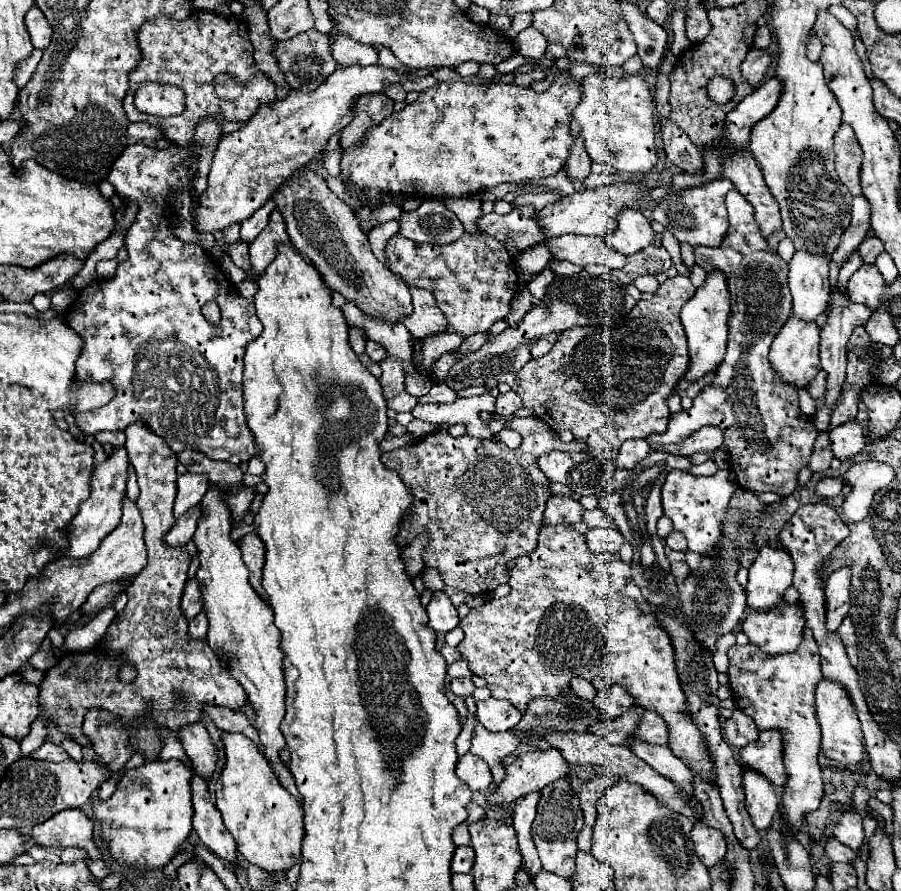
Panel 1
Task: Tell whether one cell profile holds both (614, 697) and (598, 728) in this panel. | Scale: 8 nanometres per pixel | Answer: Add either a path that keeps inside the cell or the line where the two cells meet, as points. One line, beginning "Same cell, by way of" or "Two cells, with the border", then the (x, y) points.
Two cells, with the border (601, 719), (608, 722), (614, 721), (616, 718), (619, 718), (623, 713), (626, 713), (629, 709), (631, 709), (631, 707), (634, 707), (635, 705)

